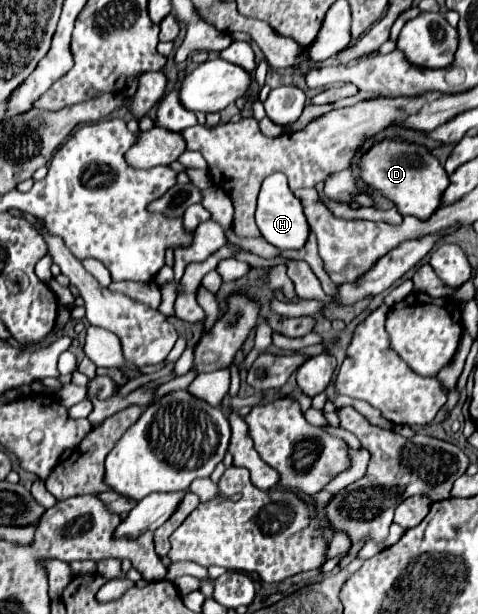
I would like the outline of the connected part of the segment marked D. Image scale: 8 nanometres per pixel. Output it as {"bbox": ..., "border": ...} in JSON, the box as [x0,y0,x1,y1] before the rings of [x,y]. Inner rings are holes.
{"bbox":[360,141,448,219],"border":[[[382,141],[376,143],[360,163],[362,179],[384,193],[398,207],[402,217],[428,219],[442,205],[444,189],[448,187],[448,173],[438,159],[420,145],[408,145],[404,141]]]}

